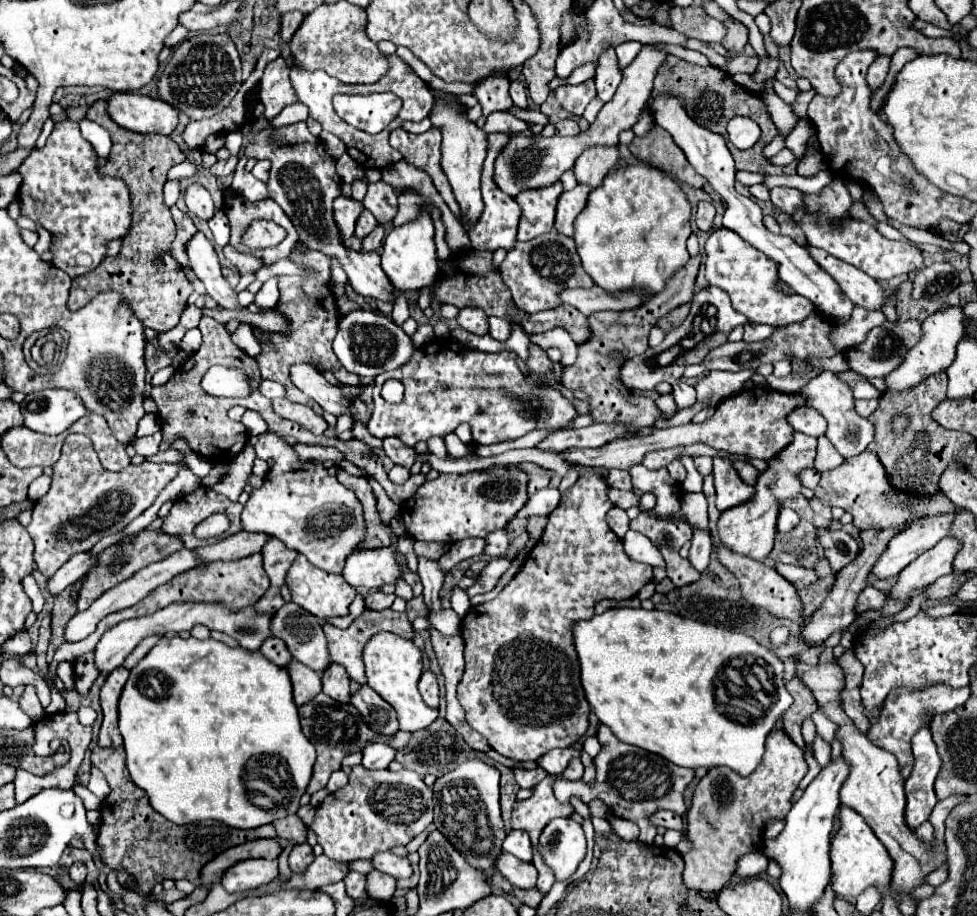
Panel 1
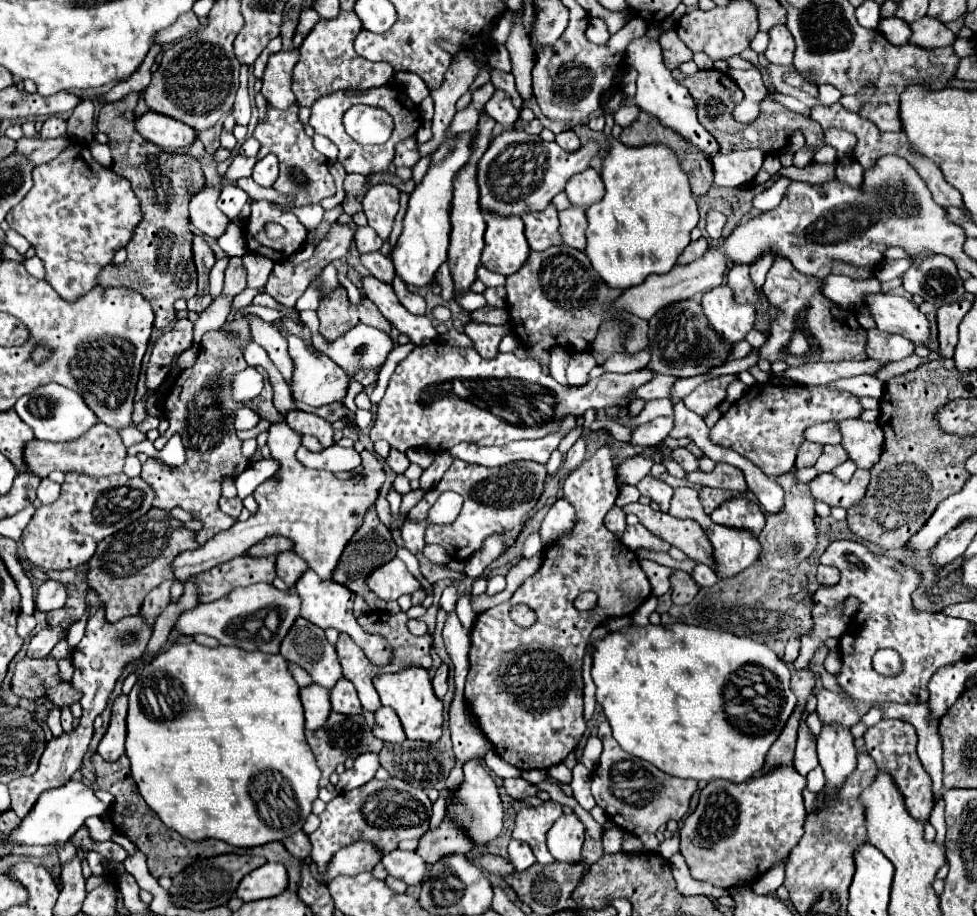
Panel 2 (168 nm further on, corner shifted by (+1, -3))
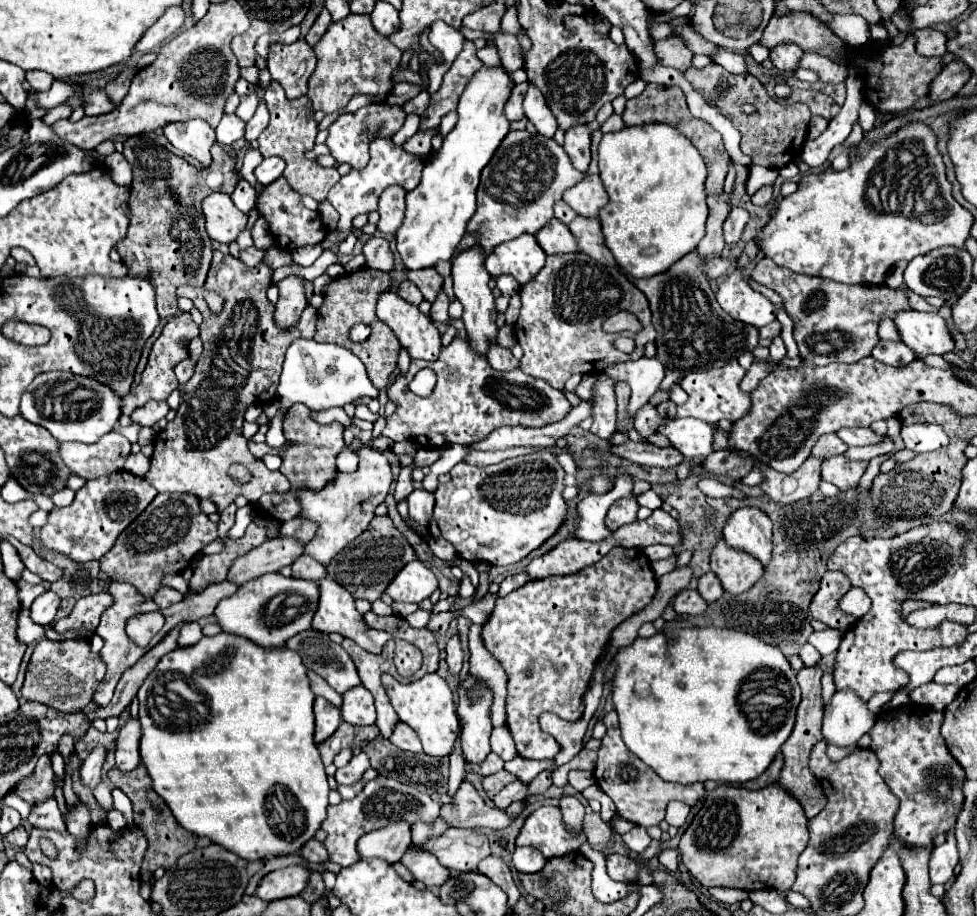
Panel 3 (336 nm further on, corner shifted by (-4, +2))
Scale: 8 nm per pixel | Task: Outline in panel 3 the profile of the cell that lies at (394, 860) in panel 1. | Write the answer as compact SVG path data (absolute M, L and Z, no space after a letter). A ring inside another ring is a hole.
M408 846L408 850L404 852L400 862L412 872L412 876L416 880L424 882L426 888L438 888L442 884L442 880L446 880L446 876L450 876L450 872L426 848Z

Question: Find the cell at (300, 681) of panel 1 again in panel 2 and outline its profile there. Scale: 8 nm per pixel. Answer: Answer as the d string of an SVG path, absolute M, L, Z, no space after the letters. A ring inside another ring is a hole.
M309 685L301 689L301 703L305 709L305 725L309 731L321 729L331 713L329 691L319 685Z

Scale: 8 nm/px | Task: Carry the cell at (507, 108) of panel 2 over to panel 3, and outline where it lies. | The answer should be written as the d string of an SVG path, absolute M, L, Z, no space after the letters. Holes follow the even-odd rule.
M526 82L516 84L516 86L512 88L510 98L508 98L506 104L504 104L504 114L506 114L506 118L508 118L510 122L512 122L512 120L520 120L520 118L524 116L524 110L522 110L522 96L524 96L526 88L528 88Z

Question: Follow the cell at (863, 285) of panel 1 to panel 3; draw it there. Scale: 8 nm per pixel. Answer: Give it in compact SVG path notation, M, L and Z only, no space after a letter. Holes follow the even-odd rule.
M898 310L894 314L894 324L900 338L916 352L916 358L926 354L944 354L954 348L948 326L936 312Z

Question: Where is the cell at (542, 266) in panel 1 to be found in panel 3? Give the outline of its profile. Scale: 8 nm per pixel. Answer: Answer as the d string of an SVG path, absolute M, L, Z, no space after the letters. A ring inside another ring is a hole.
M584 252L548 256L544 268L534 276L534 280L524 284L518 294L522 308L514 332L524 350L520 368L530 376L546 378L558 390L564 388L572 374L600 374L608 364L642 358L644 344L656 338L646 296L618 268L600 264ZM618 310L634 312L644 324L640 334L632 334L636 342L632 354L616 350L614 342L618 340L618 334L602 330L604 318Z

